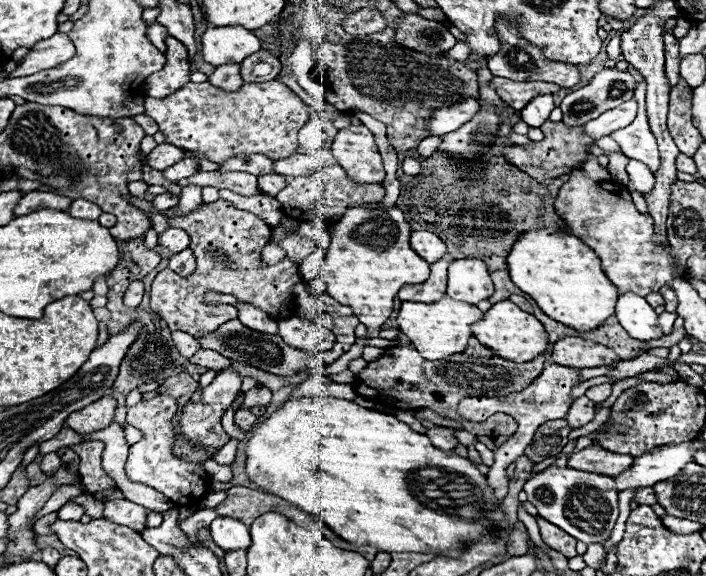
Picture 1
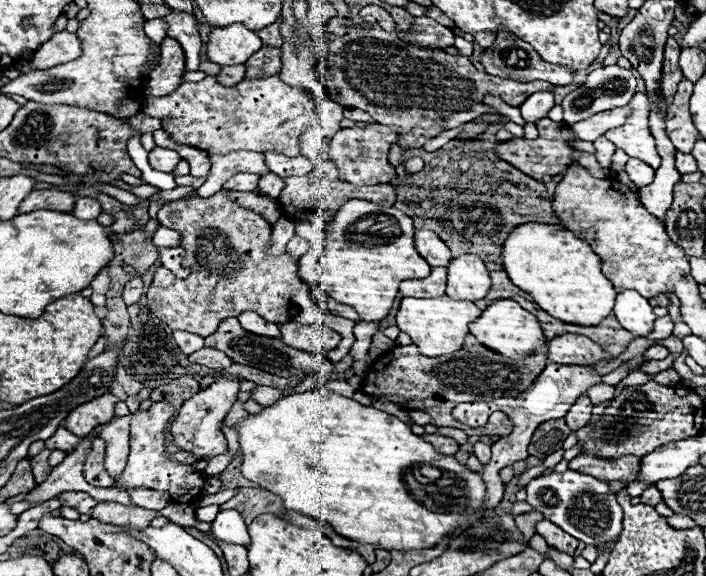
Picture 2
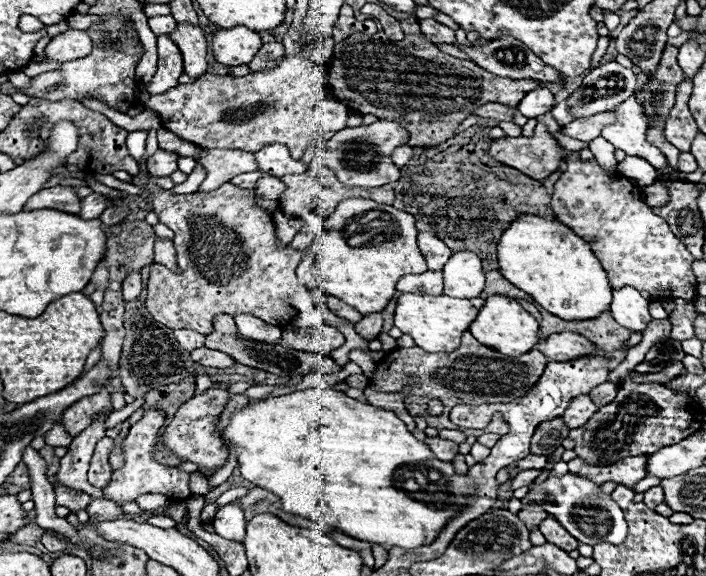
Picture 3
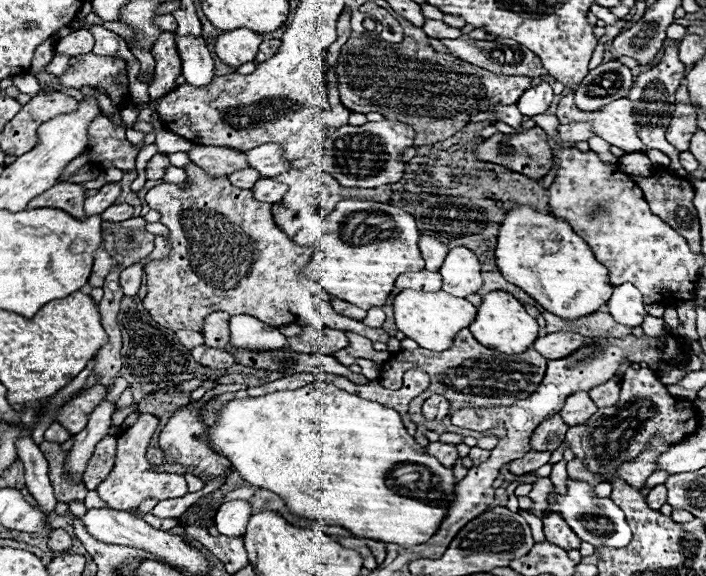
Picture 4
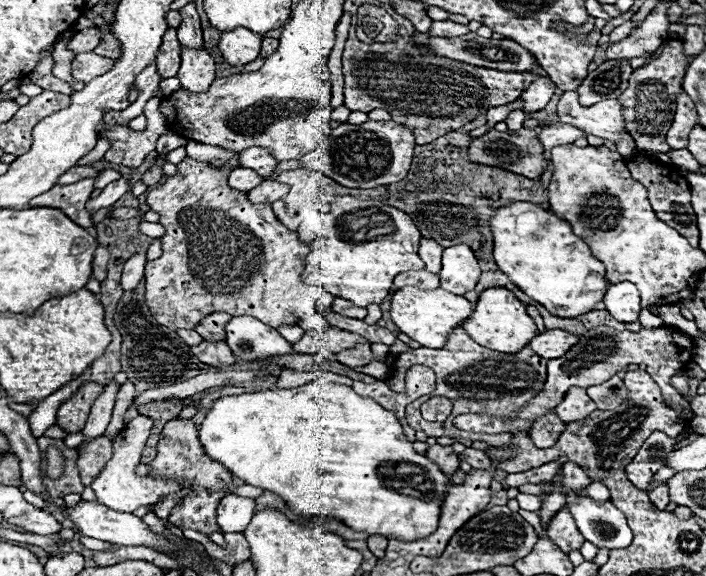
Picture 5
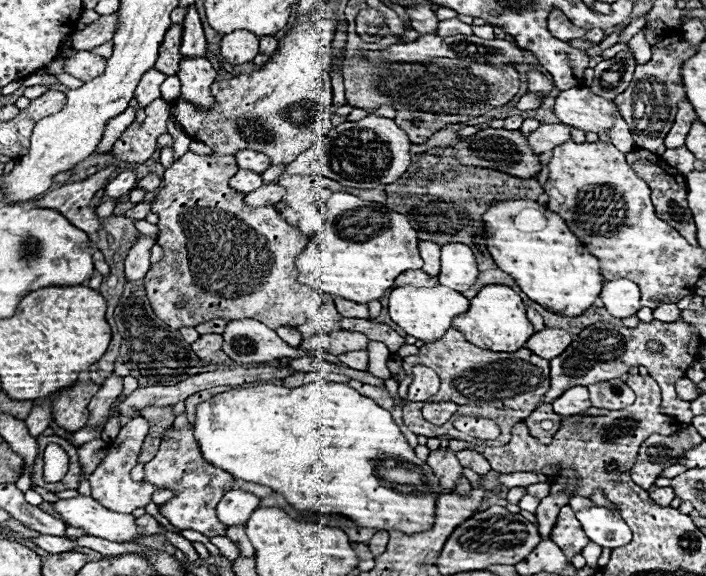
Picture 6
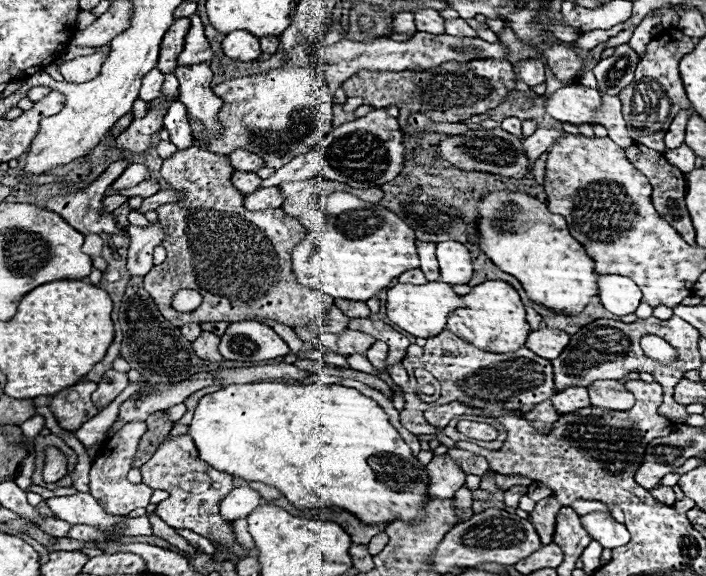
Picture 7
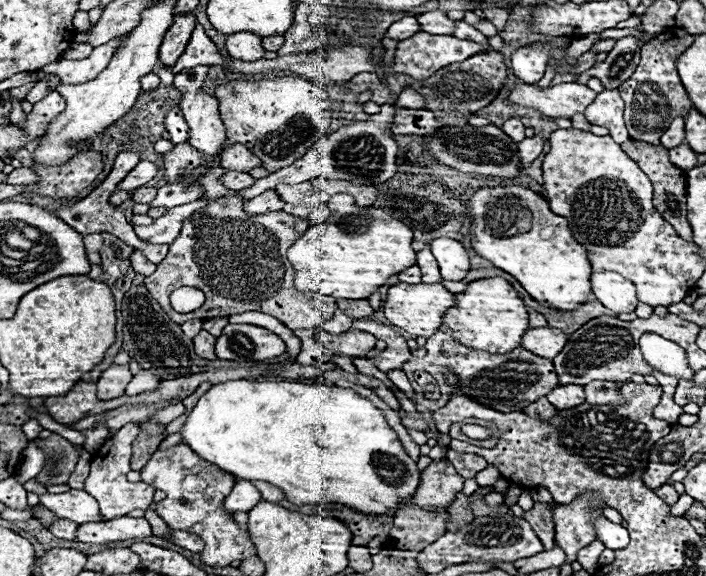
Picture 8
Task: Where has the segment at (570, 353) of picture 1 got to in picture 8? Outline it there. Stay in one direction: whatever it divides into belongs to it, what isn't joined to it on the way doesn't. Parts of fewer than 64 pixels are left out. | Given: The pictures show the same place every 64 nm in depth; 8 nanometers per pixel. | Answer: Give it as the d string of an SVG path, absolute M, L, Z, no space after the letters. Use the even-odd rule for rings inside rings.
M530 328L524 338L522 338L522 348L552 360L554 356L558 356L564 348L568 340L568 334L564 334L562 330L554 330L554 328Z

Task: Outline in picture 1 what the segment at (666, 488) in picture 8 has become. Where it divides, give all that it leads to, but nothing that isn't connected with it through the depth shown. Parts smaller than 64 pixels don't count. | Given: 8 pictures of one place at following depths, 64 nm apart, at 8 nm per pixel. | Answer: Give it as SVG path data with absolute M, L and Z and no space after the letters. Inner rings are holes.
M638 488L632 500L634 500L636 504L648 504L648 506L656 504L656 496L654 496L652 488Z

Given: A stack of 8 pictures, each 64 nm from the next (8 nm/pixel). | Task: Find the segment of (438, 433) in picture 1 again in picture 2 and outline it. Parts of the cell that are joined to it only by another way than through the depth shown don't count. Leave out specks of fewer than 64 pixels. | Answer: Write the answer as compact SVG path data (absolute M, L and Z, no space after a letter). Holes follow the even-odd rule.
M424 434L424 438L440 452L440 454L444 454L444 456L452 456L452 454L456 454L458 452L458 448L460 448L460 444L456 442L456 440L452 440L452 438L448 438L448 436L442 436L442 434Z

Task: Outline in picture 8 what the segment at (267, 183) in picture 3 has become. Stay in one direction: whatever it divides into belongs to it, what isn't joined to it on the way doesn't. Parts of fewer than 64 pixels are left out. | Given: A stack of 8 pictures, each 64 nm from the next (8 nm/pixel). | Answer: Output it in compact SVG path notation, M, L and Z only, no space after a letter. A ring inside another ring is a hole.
M268 190L256 198L244 200L244 210L248 214L264 214L264 212L280 212L284 208L284 200L276 194L276 190Z

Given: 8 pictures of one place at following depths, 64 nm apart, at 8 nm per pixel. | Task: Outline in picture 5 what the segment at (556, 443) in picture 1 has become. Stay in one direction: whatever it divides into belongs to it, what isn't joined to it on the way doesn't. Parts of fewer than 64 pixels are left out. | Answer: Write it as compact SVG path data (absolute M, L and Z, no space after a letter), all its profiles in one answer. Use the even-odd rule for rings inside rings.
M548 412L548 416L542 416L540 420L536 420L536 424L532 424L530 438L538 448L552 448L558 442L564 428L566 424L554 412Z

